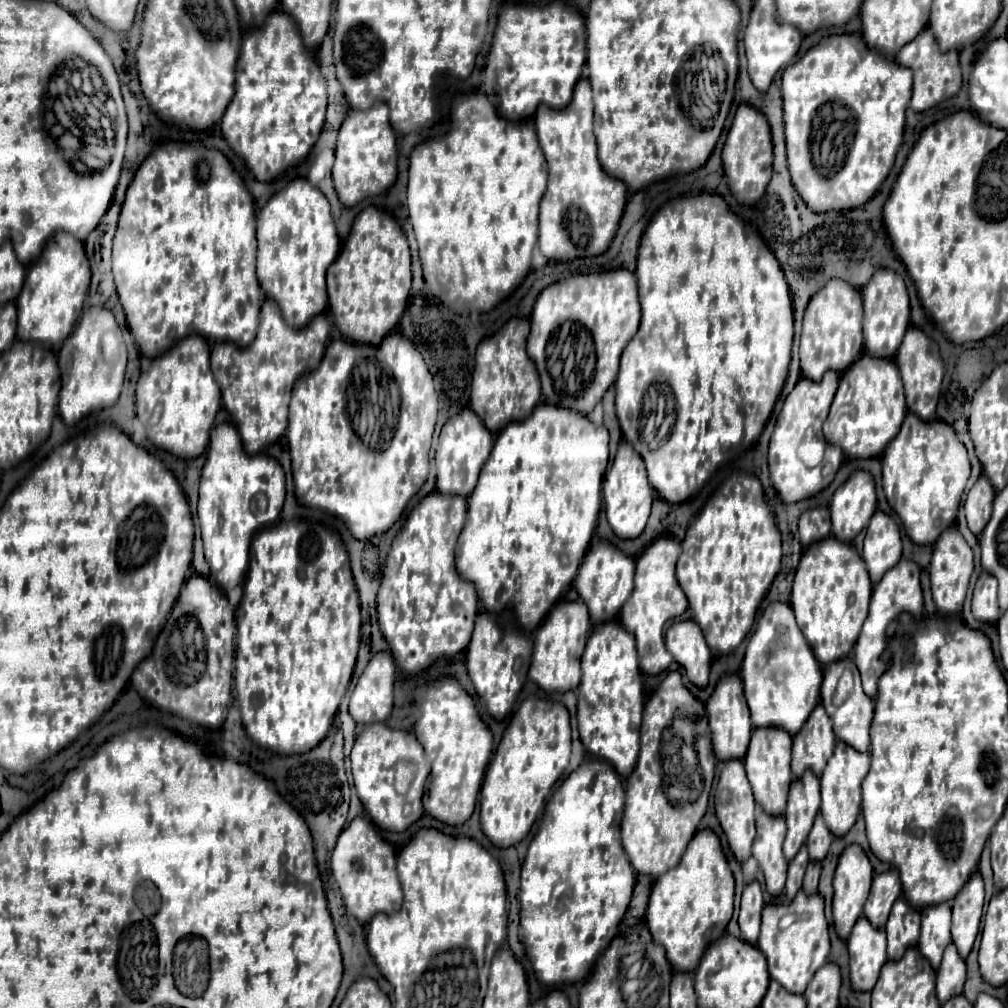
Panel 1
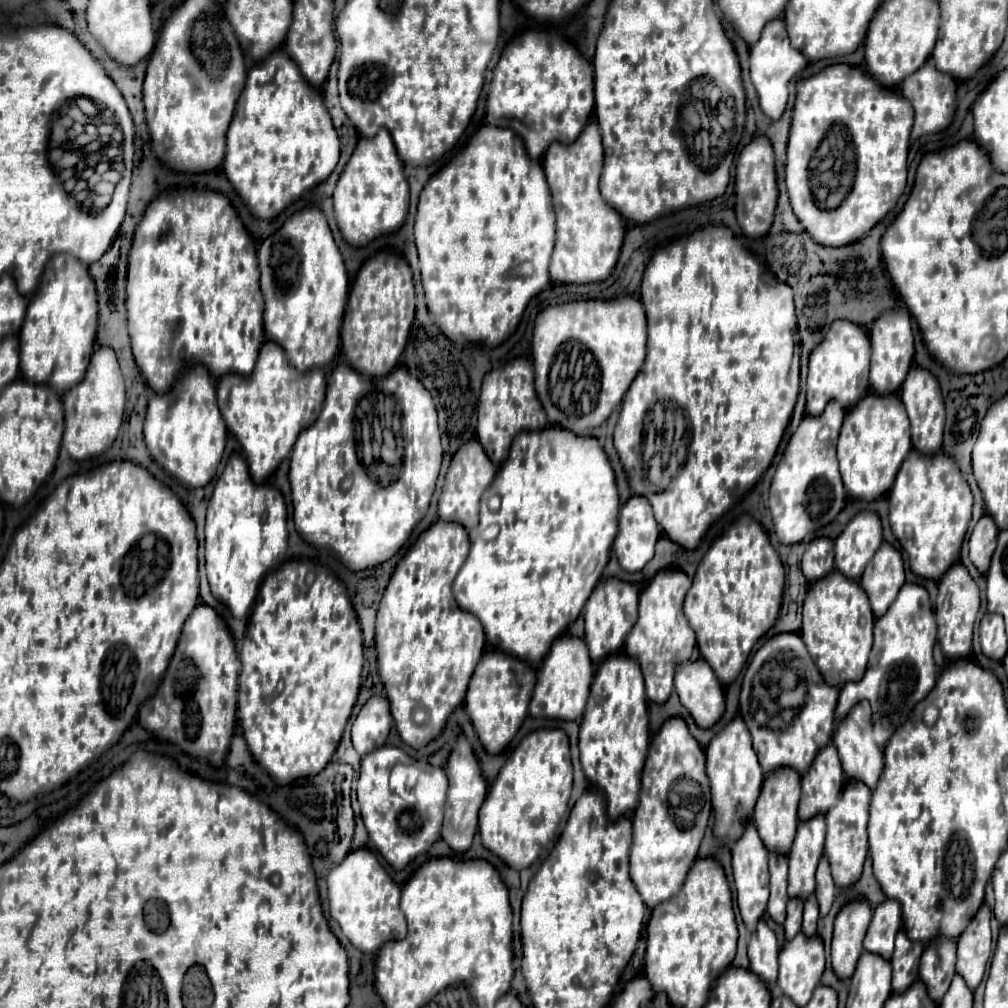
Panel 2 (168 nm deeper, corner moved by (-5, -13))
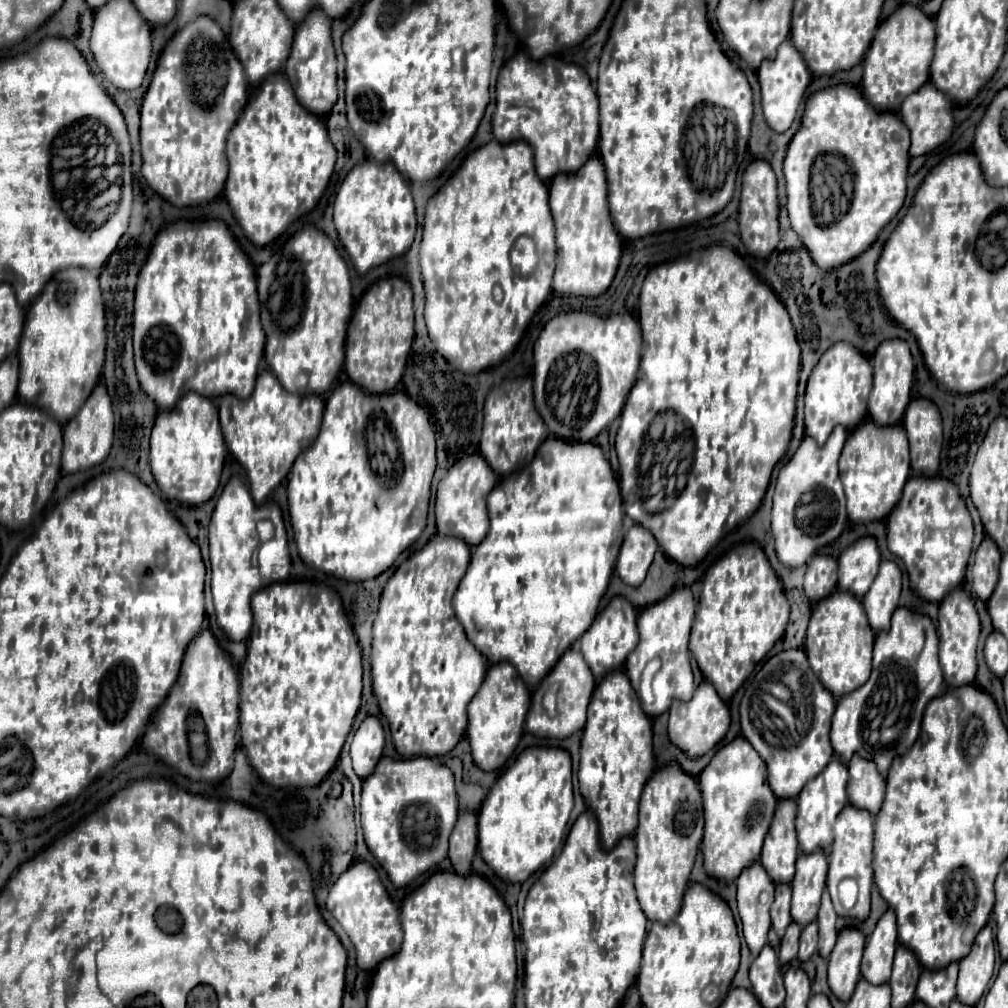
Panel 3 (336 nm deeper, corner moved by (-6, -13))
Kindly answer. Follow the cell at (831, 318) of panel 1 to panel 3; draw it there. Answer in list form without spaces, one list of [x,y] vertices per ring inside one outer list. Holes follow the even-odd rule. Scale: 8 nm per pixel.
[[[835,343],[815,365],[805,393],[805,435],[823,445],[835,425],[847,431],[863,423],[867,415],[867,397],[871,393],[871,363],[855,347]]]

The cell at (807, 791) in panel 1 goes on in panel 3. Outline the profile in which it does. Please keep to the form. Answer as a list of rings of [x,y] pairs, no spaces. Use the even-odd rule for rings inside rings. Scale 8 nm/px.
[[[823,851],[811,855],[799,855],[797,873],[791,881],[793,901],[791,901],[791,917],[797,925],[805,927],[817,919],[821,893],[825,889],[827,877],[827,855]]]

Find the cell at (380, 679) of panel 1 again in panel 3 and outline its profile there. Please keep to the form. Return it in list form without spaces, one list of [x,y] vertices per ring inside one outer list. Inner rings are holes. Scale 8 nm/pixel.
[[[367,717],[361,727],[357,729],[353,743],[351,743],[351,759],[353,771],[365,779],[373,773],[377,761],[383,755],[385,745],[385,731],[377,717]]]

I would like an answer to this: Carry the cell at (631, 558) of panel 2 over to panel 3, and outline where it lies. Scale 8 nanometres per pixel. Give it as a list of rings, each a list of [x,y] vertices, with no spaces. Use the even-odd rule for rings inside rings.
[[[633,525],[623,541],[617,557],[617,575],[629,587],[639,587],[647,577],[655,551],[659,549],[651,531]]]

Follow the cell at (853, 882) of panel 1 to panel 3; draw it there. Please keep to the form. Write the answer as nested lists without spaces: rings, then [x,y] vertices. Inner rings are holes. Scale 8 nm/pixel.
[[[845,929],[837,937],[837,945],[829,957],[829,987],[839,1001],[849,1001],[861,979],[859,965],[865,937],[857,929]]]

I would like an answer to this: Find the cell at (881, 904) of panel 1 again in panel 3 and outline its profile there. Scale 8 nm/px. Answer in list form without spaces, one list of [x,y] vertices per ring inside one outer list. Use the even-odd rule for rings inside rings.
[[[889,909],[877,923],[871,939],[865,945],[861,975],[871,985],[883,985],[891,977],[891,963],[897,949],[895,913]]]

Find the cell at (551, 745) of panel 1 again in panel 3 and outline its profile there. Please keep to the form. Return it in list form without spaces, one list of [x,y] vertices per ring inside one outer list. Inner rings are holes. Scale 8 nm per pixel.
[[[529,747],[497,779],[479,811],[479,853],[497,877],[523,883],[563,845],[573,809],[571,757],[563,749]]]

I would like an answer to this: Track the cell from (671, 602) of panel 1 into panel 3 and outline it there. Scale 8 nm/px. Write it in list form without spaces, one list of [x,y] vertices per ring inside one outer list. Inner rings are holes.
[[[689,587],[675,589],[663,601],[645,607],[639,613],[637,627],[639,627],[641,639],[639,639],[639,645],[635,647],[635,651],[627,657],[627,675],[631,679],[631,685],[635,685],[635,689],[639,689],[639,675],[649,659],[661,657],[661,661],[663,661],[661,671],[653,679],[655,701],[651,705],[643,705],[645,713],[649,717],[657,717],[657,715],[665,713],[671,707],[671,701],[675,701],[675,699],[689,701],[693,697],[695,683],[693,683],[693,671],[689,665],[689,635],[691,635],[693,619],[695,619],[695,601],[693,601],[693,593]]]

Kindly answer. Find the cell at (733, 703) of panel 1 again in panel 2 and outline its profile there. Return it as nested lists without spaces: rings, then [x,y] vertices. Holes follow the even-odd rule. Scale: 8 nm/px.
[[[734,717],[720,733],[716,733],[706,747],[706,773],[712,789],[712,807],[716,813],[716,837],[726,837],[726,841],[734,841],[740,837],[740,825],[744,819],[752,817],[754,803],[764,781],[762,767],[758,765],[758,757],[752,749],[750,733],[742,717]]]

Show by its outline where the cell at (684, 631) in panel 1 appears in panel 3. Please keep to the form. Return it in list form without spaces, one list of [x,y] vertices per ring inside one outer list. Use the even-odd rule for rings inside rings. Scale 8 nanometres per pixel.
[[[703,681],[697,689],[691,701],[683,703],[683,701],[675,701],[671,705],[669,711],[669,727],[667,727],[667,739],[669,745],[677,747],[679,751],[683,751],[687,757],[697,759],[701,755],[705,755],[707,751],[711,751],[729,731],[729,709],[725,705],[725,701],[717,695],[715,687],[709,681]]]

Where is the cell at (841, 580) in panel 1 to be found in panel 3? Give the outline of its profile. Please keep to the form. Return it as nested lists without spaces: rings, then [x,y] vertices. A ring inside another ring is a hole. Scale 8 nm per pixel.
[[[835,591],[813,607],[807,629],[805,653],[813,673],[833,697],[843,697],[859,689],[871,675],[871,651],[875,635],[869,627],[863,605],[847,591]]]

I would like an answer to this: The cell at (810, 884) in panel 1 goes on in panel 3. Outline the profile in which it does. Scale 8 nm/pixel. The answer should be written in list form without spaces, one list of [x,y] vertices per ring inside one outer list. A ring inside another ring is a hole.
[[[809,923],[801,929],[801,947],[799,947],[799,961],[809,961],[811,955],[817,951],[817,923]]]

